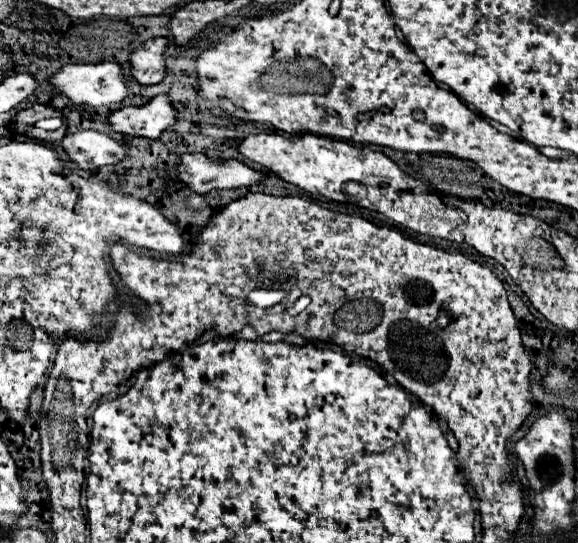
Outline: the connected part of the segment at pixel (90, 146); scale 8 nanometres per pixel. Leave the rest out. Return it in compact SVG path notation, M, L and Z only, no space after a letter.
M95 130L69 134L61 140L61 146L71 162L75 162L81 170L89 170L89 172L107 164L117 164L125 156L123 144Z

